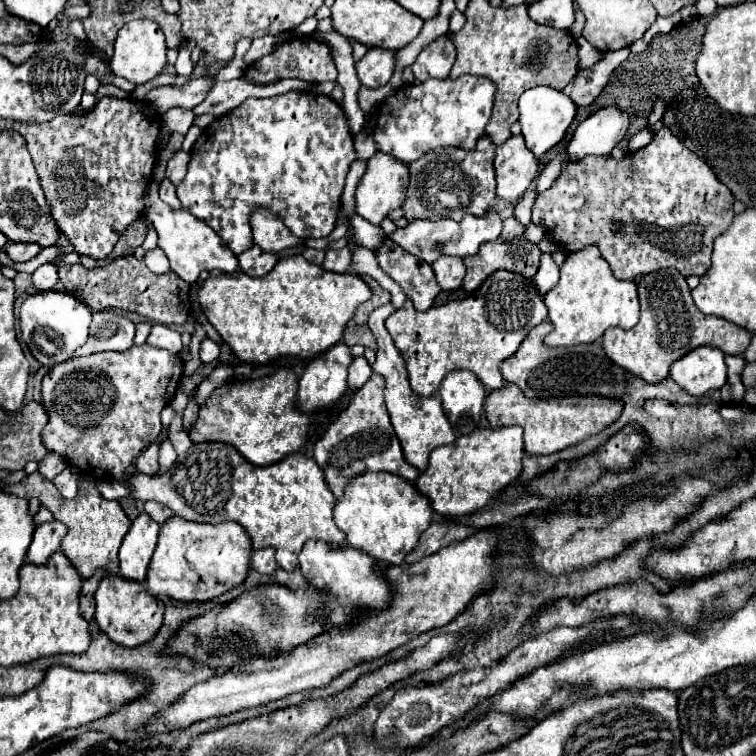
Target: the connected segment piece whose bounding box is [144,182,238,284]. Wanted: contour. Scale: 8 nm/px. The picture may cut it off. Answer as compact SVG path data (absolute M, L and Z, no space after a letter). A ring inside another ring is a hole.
M150 182L150 186L144 195L144 215L152 220L156 232L158 232L158 248L168 256L172 272L176 272L184 282L194 284L204 270L224 270L234 272L238 268L238 258L224 246L222 238L206 224L188 214L186 210L172 210L168 204L164 204L159 197L159 184Z

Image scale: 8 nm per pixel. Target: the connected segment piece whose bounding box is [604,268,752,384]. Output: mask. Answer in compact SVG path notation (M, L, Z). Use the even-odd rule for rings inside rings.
M658 270L652 274L644 274L638 282L638 298L640 298L640 322L630 330L610 328L604 332L604 350L608 358L626 368L630 374L658 384L668 378L670 364L678 358L686 356L690 350L710 344L720 348L724 354L742 356L748 348L752 334L740 326L732 326L724 318L702 314L692 302L690 288L686 278L678 270Z

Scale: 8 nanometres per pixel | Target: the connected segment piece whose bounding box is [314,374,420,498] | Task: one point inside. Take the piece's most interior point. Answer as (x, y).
(361, 439)

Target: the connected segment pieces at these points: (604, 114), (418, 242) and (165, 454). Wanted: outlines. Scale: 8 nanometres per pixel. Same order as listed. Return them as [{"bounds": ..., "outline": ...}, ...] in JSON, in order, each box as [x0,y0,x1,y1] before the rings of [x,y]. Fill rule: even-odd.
[{"bounds":[568,106,630,160],"outline":[[[606,106],[588,116],[584,122],[578,124],[570,144],[568,154],[576,160],[584,156],[604,156],[610,154],[612,148],[626,136],[630,118],[624,110],[616,106]]]},{"bounds":[388,210,502,264],"outline":[[[490,210],[488,214],[476,218],[476,216],[464,216],[460,222],[454,220],[414,220],[406,228],[396,228],[388,238],[402,246],[406,252],[422,258],[424,262],[432,264],[440,256],[470,256],[476,254],[478,246],[482,242],[492,242],[502,232],[502,218],[496,210]]]},{"bounds":[156,438,176,474],"outline":[[[166,438],[162,444],[160,444],[160,470],[156,474],[164,474],[176,460],[176,450],[174,446],[170,444],[170,440]]]}]

